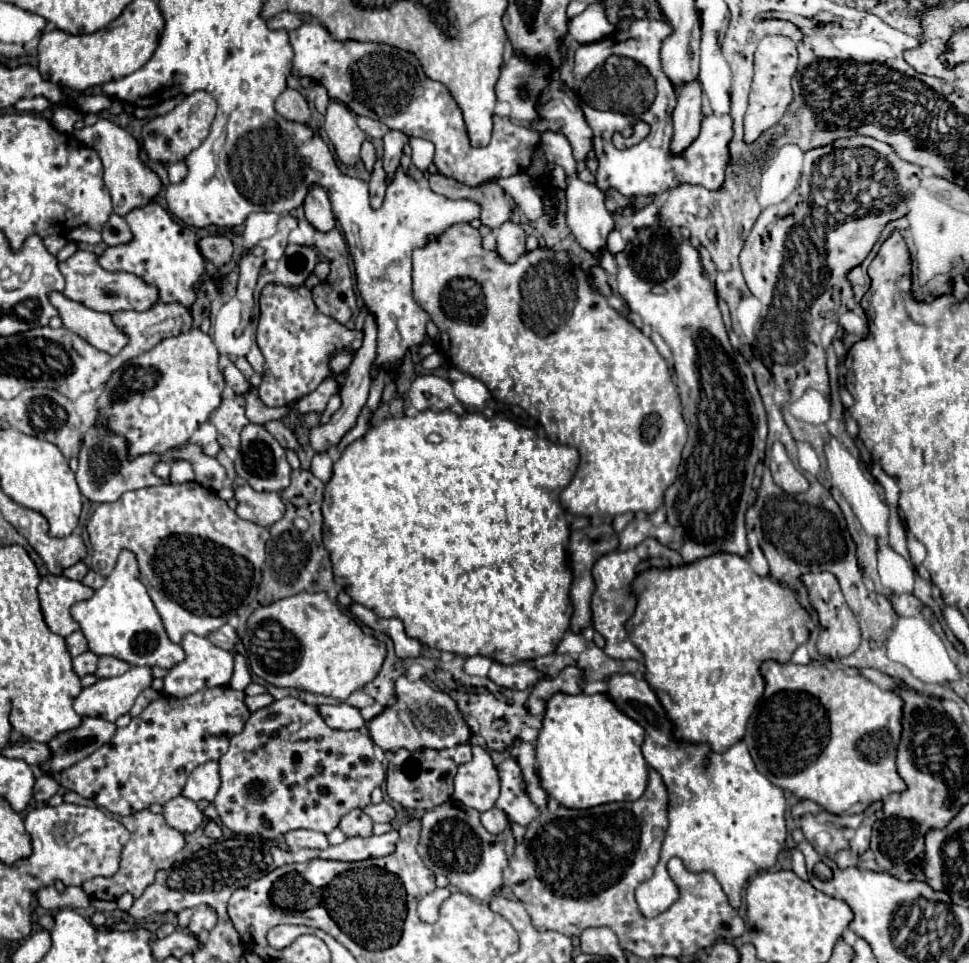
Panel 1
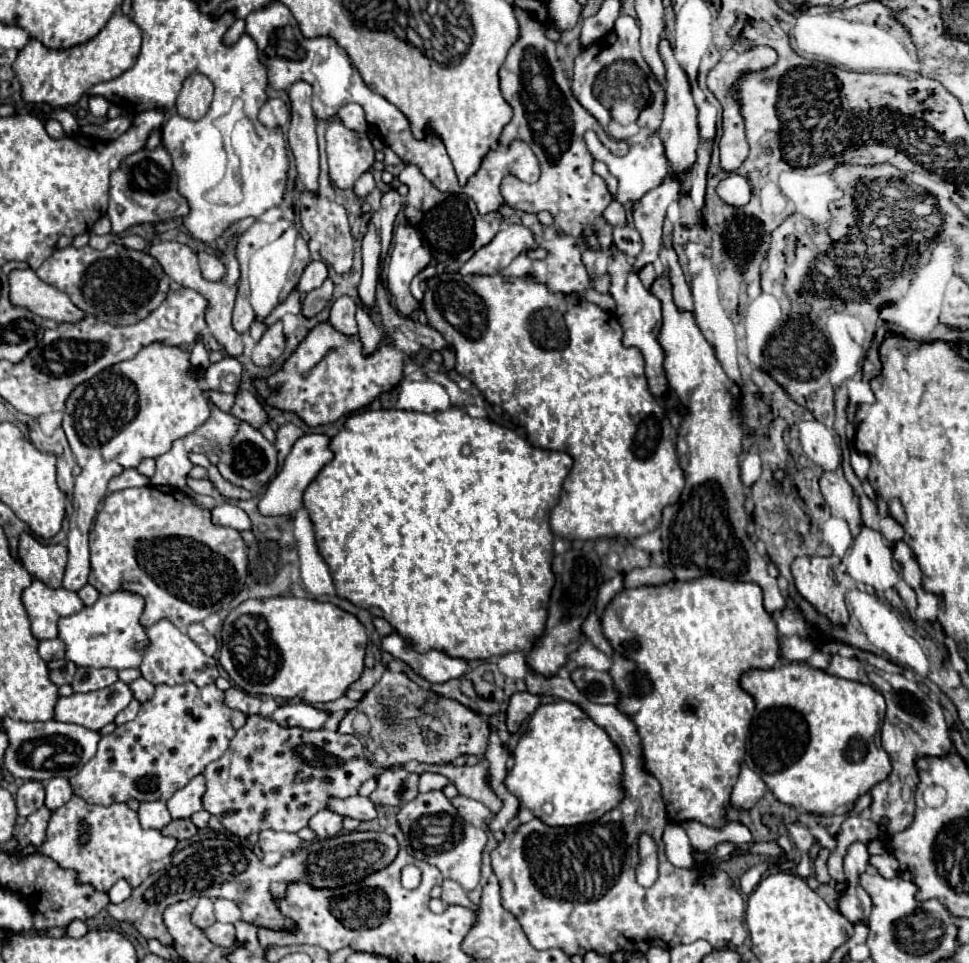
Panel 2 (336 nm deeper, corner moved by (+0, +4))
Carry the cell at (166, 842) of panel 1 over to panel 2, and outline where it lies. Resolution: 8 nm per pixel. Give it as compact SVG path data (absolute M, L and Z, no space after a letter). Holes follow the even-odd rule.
M72 796L62 808L54 810L50 820L48 820L48 832L46 840L40 846L24 846L14 852L14 856L24 858L30 854L42 854L52 858L60 868L70 868L78 874L80 884L92 884L100 892L110 892L110 888L116 884L116 880L124 878L132 888L140 886L152 872L152 862L169 863L169 860L160 860L164 856L170 856L176 848L176 840L170 836L164 836L160 830L146 830L138 822L138 814L128 808L128 804L110 804L110 806L92 806L84 802L78 796ZM80 820L86 820L90 826L90 840L86 846L78 846L78 836L80 836Z

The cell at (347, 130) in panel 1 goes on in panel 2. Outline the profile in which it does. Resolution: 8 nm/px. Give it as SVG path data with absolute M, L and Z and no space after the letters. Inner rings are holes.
M332 118L326 128L326 152L328 152L328 166L330 166L330 180L338 188L352 188L362 172L370 170L374 164L374 146L366 144L366 134L346 128L338 118Z

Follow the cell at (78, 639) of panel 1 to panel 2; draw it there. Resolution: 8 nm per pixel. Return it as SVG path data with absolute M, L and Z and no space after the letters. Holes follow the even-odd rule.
M60 638L42 640L40 646L38 646L38 654L42 656L42 660L50 662L50 660L56 660L56 658L64 658L66 648L64 648L64 642Z

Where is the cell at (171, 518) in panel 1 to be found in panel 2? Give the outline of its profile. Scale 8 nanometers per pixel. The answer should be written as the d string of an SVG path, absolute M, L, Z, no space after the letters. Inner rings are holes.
M142 486L106 496L90 530L90 562L92 572L88 582L100 594L130 590L144 596L146 608L140 618L144 628L150 628L162 618L170 620L178 628L186 628L226 608L244 588L248 574L248 544L242 540L238 530L216 526L212 522L212 512L200 508L190 496L178 490L166 492L156 486Z

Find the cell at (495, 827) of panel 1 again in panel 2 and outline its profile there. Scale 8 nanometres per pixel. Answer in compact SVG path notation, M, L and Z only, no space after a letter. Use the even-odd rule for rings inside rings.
M456 796L456 798L452 798L450 802L458 808L460 816L462 816L466 822L474 824L474 826L482 826L482 824L486 824L486 820L490 818L490 810L488 810L482 802L470 800L470 798L466 798L466 796Z

